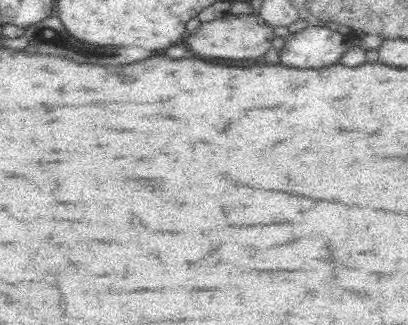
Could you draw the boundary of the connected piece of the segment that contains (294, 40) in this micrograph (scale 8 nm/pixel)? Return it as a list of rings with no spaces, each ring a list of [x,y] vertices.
[[[311,23],[286,37],[279,51],[280,61],[283,65],[299,69],[321,69],[339,63],[353,45],[351,34],[343,35],[326,26]]]

